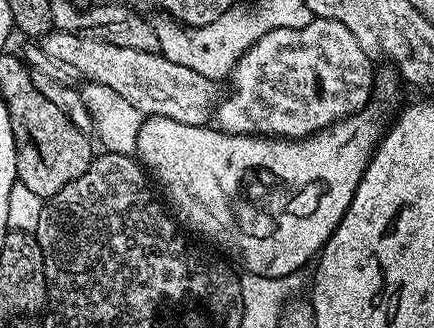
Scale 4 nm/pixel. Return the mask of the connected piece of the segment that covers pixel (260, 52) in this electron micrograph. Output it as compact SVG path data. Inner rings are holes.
M315 17L308 25L304 25L304 29L276 29L270 31L264 37L260 37L260 41L256 41L244 52L233 71L230 72L228 76L230 96L227 99L225 96L217 104L212 115L213 122L219 131L225 131L228 135L260 135L280 139L303 140L308 135L315 135L317 131L322 131L326 127L331 127L334 123L339 123L342 119L347 119L349 115L354 114L355 111L361 111L363 107L371 102L376 72L370 68L370 63L372 63L371 56L366 55L364 49L360 49L360 41L356 41L356 37L352 37L352 33L348 29L344 29L344 25L340 25L340 21Z

